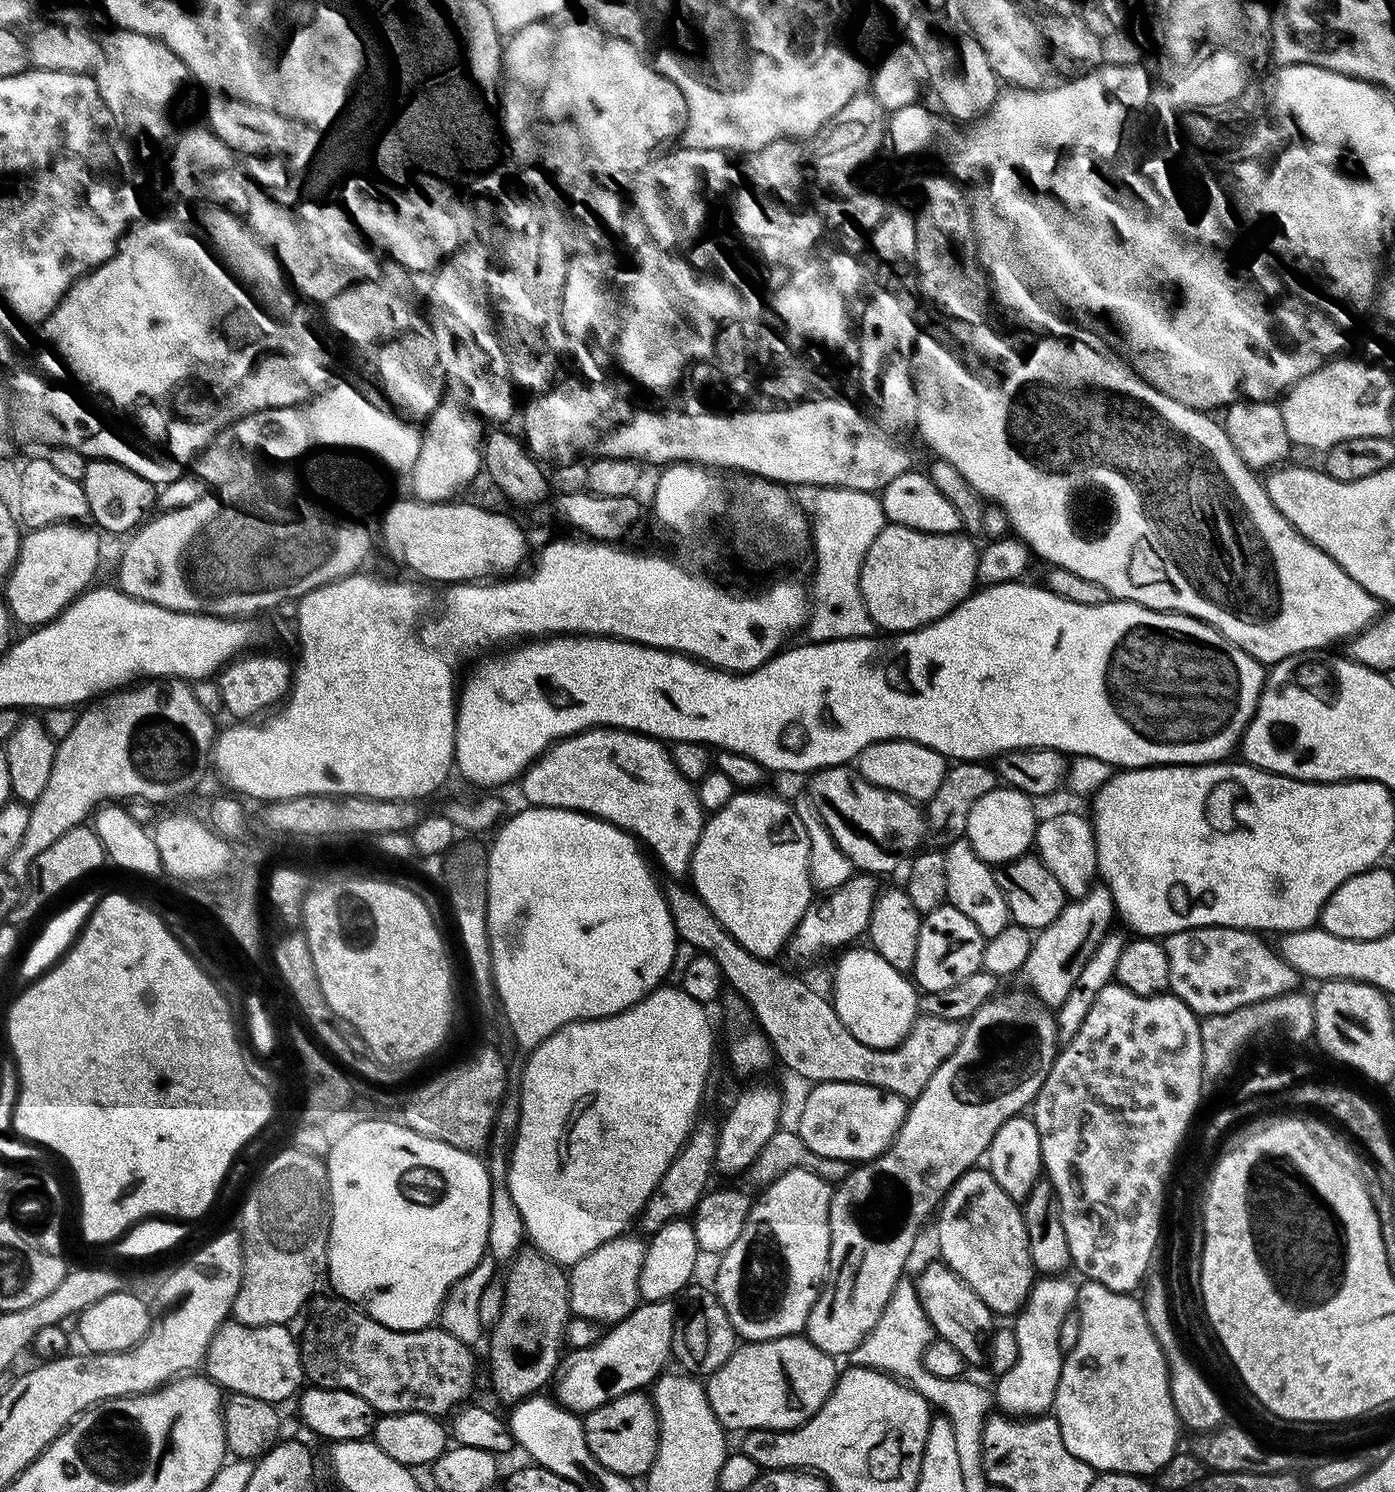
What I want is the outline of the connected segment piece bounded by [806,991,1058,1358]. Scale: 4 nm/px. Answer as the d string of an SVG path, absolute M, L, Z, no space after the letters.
M1027 991L1024 992L1016 992L1013 996L997 995L995 998L987 1000L967 1020L963 1025L964 1033L958 1042L958 1050L954 1050L954 1054L950 1054L950 1058L946 1058L946 1062L942 1062L942 1066L938 1066L938 1070L934 1070L934 1078L930 1078L930 1082L926 1082L926 1090L922 1090L922 1094L918 1094L915 1100L911 1101L904 1122L898 1130L898 1134L892 1139L891 1146L882 1155L853 1167L849 1171L848 1177L835 1185L830 1202L830 1214L828 1215L828 1221L830 1222L828 1271L824 1277L824 1287L820 1289L820 1296L810 1310L810 1318L806 1329L808 1340L814 1342L814 1346L818 1346L818 1350L822 1350L834 1358L851 1357L852 1351L867 1338L870 1330L874 1330L878 1318L882 1318L882 1310L886 1310L886 1302L890 1302L897 1284L905 1275L904 1267L907 1266L908 1259L912 1256L912 1247L916 1244L916 1235L919 1234L920 1227L928 1219L928 1223L933 1219L934 1213L944 1203L948 1191L954 1186L954 1182L958 1182L958 1178L963 1172L967 1172L969 1168L977 1167L981 1163L994 1134L998 1134L998 1126L1002 1126L1002 1122L1006 1122L1012 1116L1021 1115L1035 1100L1038 1090L1042 1090L1042 1082L1046 1082L1046 1074L1050 1070L1050 1066L1056 1061L1058 1051L1056 1018L1035 996Z

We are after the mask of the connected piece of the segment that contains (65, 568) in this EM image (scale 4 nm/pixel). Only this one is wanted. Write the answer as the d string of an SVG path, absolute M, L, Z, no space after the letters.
M65 522L23 533L16 565L3 581L2 596L17 625L25 624L25 629L35 630L48 624L95 581L92 579L100 564L101 533L95 527L84 526L80 522Z

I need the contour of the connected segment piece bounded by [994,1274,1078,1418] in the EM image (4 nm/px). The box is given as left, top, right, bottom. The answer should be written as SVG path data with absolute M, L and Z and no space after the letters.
M1064 1274L1044 1276L1037 1279L1032 1285L1032 1292L1028 1296L1023 1308L1014 1317L1014 1331L1018 1338L1018 1362L1006 1370L995 1381L996 1396L994 1392L994 1404L1001 1413L1012 1418L1035 1418L1043 1416L1055 1405L1056 1391L1058 1390L1058 1378L1062 1378L1062 1366L1064 1365L1065 1352L1058 1346L1058 1330L1062 1322L1074 1311L1076 1306L1076 1294L1078 1291L1077 1281L1067 1280Z

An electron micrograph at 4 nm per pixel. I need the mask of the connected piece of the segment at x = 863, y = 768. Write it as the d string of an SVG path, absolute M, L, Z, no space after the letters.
M909 740L874 742L862 749L854 761L855 770L866 782L886 791L896 791L915 802L926 802L935 794L938 786L942 786L949 767L949 761L943 754Z

